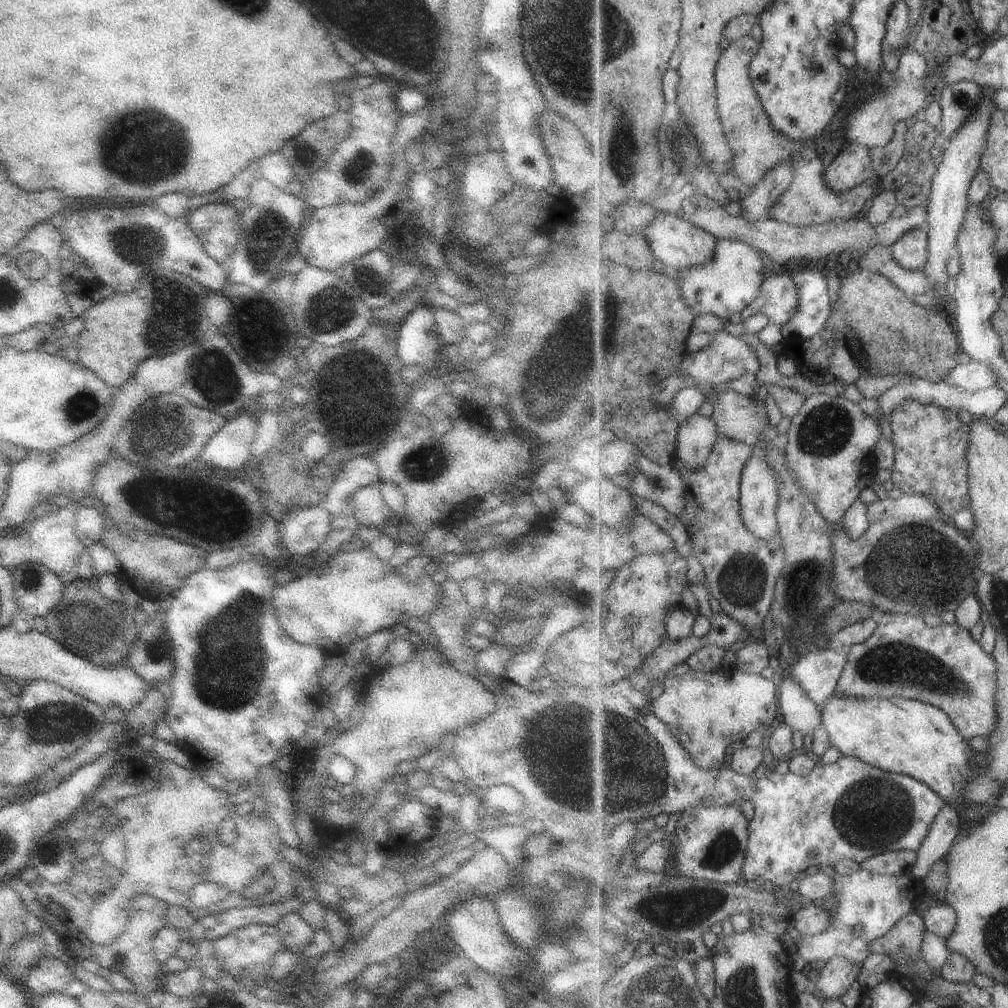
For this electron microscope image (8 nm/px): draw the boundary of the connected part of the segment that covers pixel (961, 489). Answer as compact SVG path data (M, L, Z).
M906 400L892 414L894 440L898 432L898 454L894 466L894 482L906 494L928 496L938 500L941 514L954 517L958 510L971 507L970 462L968 450L972 440L972 426L964 422L958 409L927 405Z

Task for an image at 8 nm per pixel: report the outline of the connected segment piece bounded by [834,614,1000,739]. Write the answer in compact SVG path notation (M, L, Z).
M887 614L883 617L880 624L878 624L878 630L875 630L874 634L863 642L862 644L857 644L851 647L850 651L851 661L848 662L844 675L840 680L840 684L834 696L844 696L844 698L894 698L894 696L908 696L908 698L920 698L920 700L926 700L926 702L932 702L940 708L944 708L946 714L951 715L952 720L959 727L960 732L966 739L972 738L974 736L981 736L986 738L990 734L996 732L996 726L1000 726L1000 712L999 703L996 702L996 694L999 693L999 668L997 660L994 654L990 654L986 648L984 648L984 643L981 640L976 640L972 636L972 632L964 626L960 626L958 621L953 624L942 623L940 626L930 626L926 624L926 620L922 615L914 616L914 614Z

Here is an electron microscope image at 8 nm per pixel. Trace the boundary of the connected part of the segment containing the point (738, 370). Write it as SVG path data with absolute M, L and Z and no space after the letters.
M718 330L713 334L714 340L708 346L700 349L692 356L686 354L684 362L680 364L680 374L688 376L698 386L700 384L718 386L718 384L726 384L726 382L740 378L747 373L756 375L762 370L762 362L756 356L753 346L746 344L742 337L726 332L726 330Z

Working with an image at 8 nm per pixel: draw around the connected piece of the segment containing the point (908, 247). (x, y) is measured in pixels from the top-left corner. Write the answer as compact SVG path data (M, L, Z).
M926 228L908 232L893 246L893 256L910 270L920 270L926 266L929 257L930 236Z

